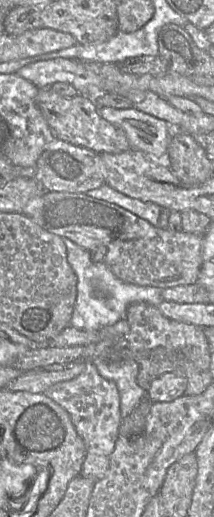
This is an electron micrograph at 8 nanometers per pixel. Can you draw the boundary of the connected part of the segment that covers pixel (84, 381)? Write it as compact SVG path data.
M92 361L85 364L84 371L77 377L52 385L44 394L69 413L78 435L85 443L86 455L80 475L98 481L108 471L110 456L119 436L122 421L120 395L116 384L103 378Z

